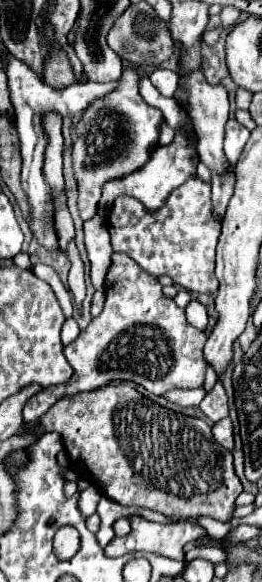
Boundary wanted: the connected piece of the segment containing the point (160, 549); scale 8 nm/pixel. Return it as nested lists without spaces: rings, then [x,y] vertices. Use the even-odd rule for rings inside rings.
[[[130,515],[128,517],[132,531],[126,537],[114,537],[106,547],[106,555],[108,557],[122,557],[126,553],[134,553],[134,551],[150,551],[156,555],[164,555],[170,559],[178,559],[184,561],[184,545],[188,541],[196,541],[198,537],[206,535],[206,529],[202,525],[198,525],[196,521],[176,521],[176,523],[154,523],[148,521],[140,515]]]

